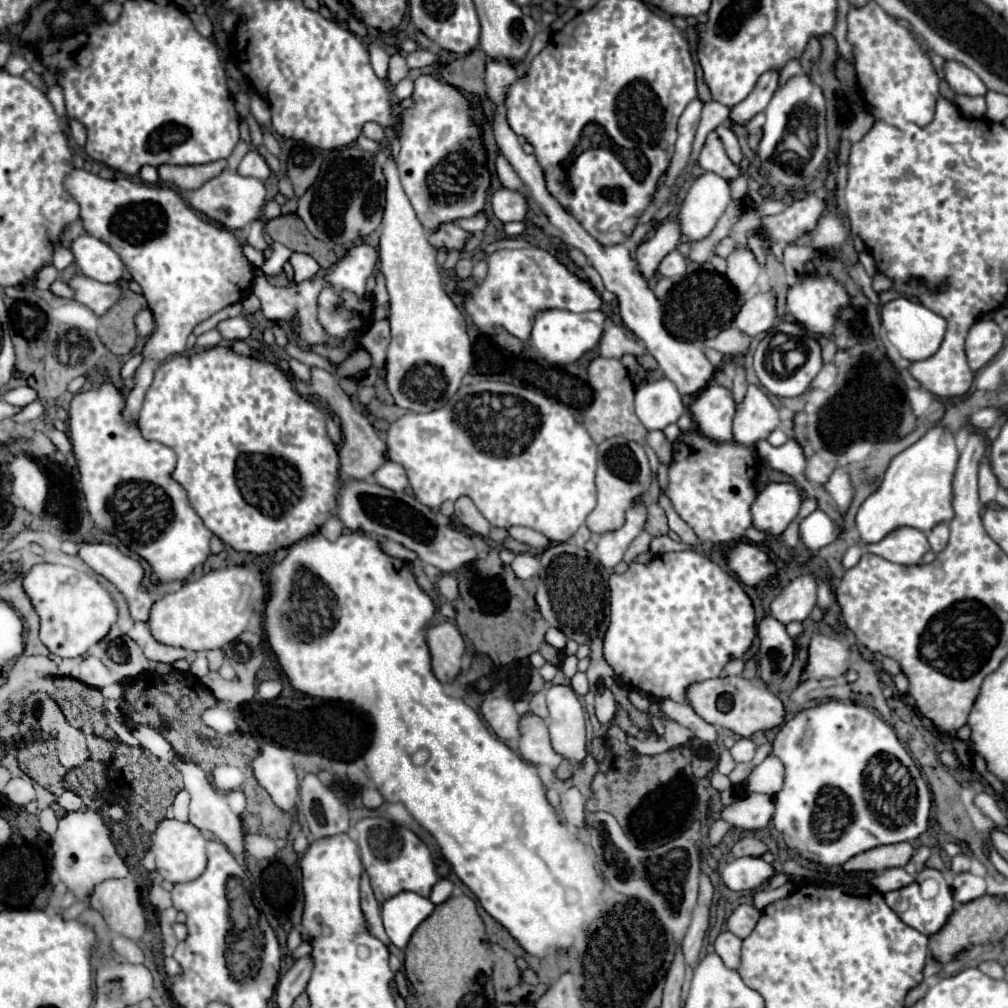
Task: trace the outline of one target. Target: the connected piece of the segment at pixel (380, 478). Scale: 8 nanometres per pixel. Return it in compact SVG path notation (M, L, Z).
M387 460L377 472L373 472L371 480L389 488L389 490L393 490L393 492L403 492L409 486L405 470L399 464L393 464L391 460Z

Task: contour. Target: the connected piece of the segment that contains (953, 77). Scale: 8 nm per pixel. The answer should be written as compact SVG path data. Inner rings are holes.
M949 60L945 64L945 78L955 94L965 94L965 96L985 96L987 88L983 80L967 66Z

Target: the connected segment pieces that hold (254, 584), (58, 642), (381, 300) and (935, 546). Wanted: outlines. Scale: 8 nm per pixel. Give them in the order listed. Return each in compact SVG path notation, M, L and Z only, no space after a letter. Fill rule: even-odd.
M245 566L219 568L153 602L147 626L151 636L167 646L191 652L223 648L247 628L253 614L263 612L265 598L267 588L257 572L251 572Z
M35 564L23 580L25 594L29 596L35 612L39 614L41 642L49 652L63 658L83 656L91 644L105 638L111 624L117 620L117 608L111 596L89 574L77 572L61 564Z
M375 272L375 290L373 290L373 304L375 306L383 306L389 302L389 294L387 294L387 288L385 288L385 278L381 276L381 272Z
M945 522L937 524L937 526L927 534L927 538L929 538L931 550L933 550L933 552L941 552L941 550L947 546L947 542L949 542L949 526L947 526Z

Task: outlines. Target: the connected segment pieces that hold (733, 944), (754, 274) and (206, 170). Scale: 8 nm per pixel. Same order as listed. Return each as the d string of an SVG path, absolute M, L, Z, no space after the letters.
M723 930L715 940L715 952L727 968L737 970L741 962L741 938L733 936L729 930Z
M735 250L727 258L727 278L735 286L735 290L745 296L749 288L757 282L761 274L761 266L755 260L755 254L751 250Z
M217 160L201 166L159 166L159 178L167 184L173 184L181 190L197 190L201 184L211 180L213 176L219 176L227 166L227 160Z

